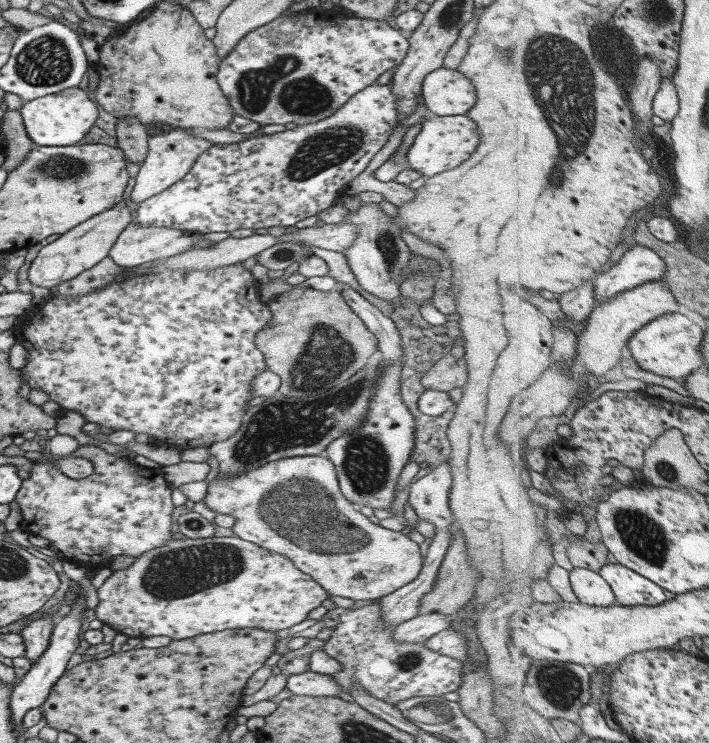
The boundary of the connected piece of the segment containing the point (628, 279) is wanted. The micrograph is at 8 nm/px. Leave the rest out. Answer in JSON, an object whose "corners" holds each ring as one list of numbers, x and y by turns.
{"corners":[[635,244,622,255,617,263,610,265,605,272,601,272,595,278,595,298,601,304,623,291,628,291,645,284,654,284,657,280,665,277,667,270,667,263,656,250]]}

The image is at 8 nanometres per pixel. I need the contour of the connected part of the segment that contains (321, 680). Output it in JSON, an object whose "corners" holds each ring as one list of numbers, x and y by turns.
{"corners":[[307,671,301,674,289,675,286,677,286,686,292,689,293,695,301,696,324,696,324,697,335,697,340,694,341,688,339,684,331,678,329,675,319,674,316,672]]}

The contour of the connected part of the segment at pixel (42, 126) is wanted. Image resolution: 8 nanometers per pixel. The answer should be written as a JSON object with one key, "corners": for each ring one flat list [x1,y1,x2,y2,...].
{"corners":[[69,87,57,93,46,94,33,100,22,102,18,108,29,140,39,146,71,146,81,140,97,118,97,106,89,91,79,87]]}

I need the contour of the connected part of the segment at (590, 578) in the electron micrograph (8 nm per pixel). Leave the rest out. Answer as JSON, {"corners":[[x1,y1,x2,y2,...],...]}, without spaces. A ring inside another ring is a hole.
{"corners":[[574,567,570,573,570,582,578,600,593,606,608,607,617,601,612,586,600,572]]}

